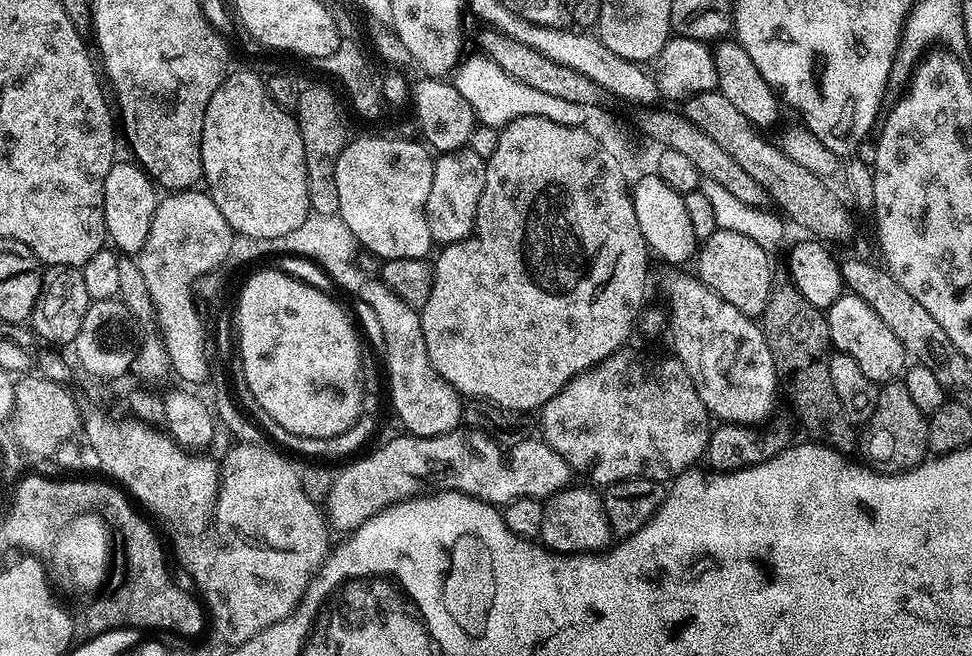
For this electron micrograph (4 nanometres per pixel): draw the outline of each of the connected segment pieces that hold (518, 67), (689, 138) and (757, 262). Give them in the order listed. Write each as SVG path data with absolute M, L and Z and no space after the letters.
M483 27L482 32L477 36L479 48L483 55L491 58L502 70L510 74L511 77L517 78L518 81L526 83L534 90L545 91L546 94L557 95L568 102L578 102L579 104L595 104L602 96L601 88L590 80L588 76L572 70L567 66L556 64L556 62L542 56L540 52L529 48L528 46L506 36L492 27Z
M652 108L647 111L646 132L662 148L670 148L681 153L698 167L701 177L707 180L718 182L720 186L725 187L726 192L731 194L738 201L754 206L755 208L769 209L771 200L766 190L753 177L739 166L730 154L718 146L716 142L711 141L702 130L698 130L689 119L685 118L682 112L660 112L658 108Z
M717 228L710 238L706 238L698 248L694 257L695 275L710 291L720 295L731 306L742 314L760 318L766 310L766 302L770 296L774 274L770 252L758 246L753 238L737 231Z

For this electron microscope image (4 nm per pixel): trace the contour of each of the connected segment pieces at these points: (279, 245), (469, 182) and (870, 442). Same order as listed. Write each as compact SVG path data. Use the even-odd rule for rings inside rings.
M310 214L306 218L306 222L302 222L302 226L298 226L298 230L290 230L290 234L282 234L282 238L250 238L249 236L237 235L232 241L232 251L230 253L230 260L233 264L244 264L247 260L256 260L259 256L268 256L272 252L272 248L276 254L287 254L290 256L304 257L312 260L331 278L333 285L337 289L352 288L352 290L359 289L360 285L366 279L366 273L356 265L356 252L358 253L358 245L354 234L350 234L350 230L346 226L346 222L342 222L339 216L317 216Z
M467 146L441 153L433 163L432 180L427 198L427 226L433 243L443 246L464 240L476 223L478 202L485 185L486 161Z
M903 379L892 380L889 384L879 385L878 406L874 414L863 425L862 435L858 440L859 451L864 451L867 467L891 474L911 472L929 455L928 421L922 410L910 398Z

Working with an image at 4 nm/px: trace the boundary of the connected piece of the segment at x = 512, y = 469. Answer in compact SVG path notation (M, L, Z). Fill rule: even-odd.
M465 427L437 436L407 434L373 449L369 456L353 459L345 472L337 471L332 481L326 516L331 527L341 528L344 534L351 533L379 512L427 492L461 492L493 506L503 506L518 498L543 502L569 487L568 479L574 476L566 458L543 439L529 438L505 451L486 434Z

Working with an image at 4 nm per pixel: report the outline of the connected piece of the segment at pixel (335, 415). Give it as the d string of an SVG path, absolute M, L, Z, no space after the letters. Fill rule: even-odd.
M276 266L254 273L240 288L240 305L236 308L234 328L238 333L238 352L240 348L240 368L244 371L244 384L248 387L249 394L256 399L261 413L269 415L283 429L290 430L290 434L298 434L302 438L334 438L335 435L350 429L350 426L353 426L362 414L362 408L360 408L360 340L356 337L356 328L352 325L351 318L344 313L343 306L331 298L329 293L295 280L294 277L281 272Z

